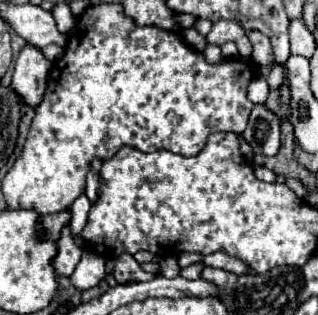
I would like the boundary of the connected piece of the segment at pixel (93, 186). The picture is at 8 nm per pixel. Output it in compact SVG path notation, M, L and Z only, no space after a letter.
M95 159L95 161L93 161L93 165L91 165L91 171L87 173L87 191L85 191L85 195L89 197L89 201L91 201L91 203L95 203L95 201L97 201L97 193L99 193L99 179L101 179L99 171L101 171L101 161L99 161L99 159Z

